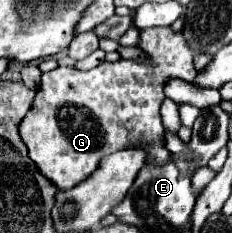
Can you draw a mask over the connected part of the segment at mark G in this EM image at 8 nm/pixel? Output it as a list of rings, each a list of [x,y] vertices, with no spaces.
[[[168,27],[142,31],[140,49],[150,55],[150,63],[120,59],[116,63],[106,61],[90,71],[58,67],[42,75],[34,105],[20,123],[20,135],[38,171],[58,189],[82,183],[98,169],[102,157],[130,147],[144,149],[148,165],[172,163],[160,121],[162,89],[174,77],[194,81],[198,71],[192,65],[190,47],[182,43],[182,35],[172,33]]]

